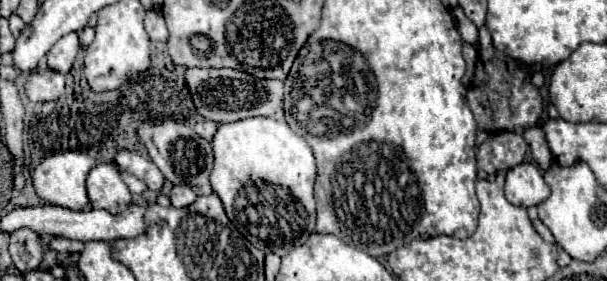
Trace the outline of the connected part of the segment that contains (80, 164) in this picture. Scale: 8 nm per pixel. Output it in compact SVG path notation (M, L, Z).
M60 152L56 156L50 156L44 159L32 174L36 194L46 204L58 204L58 206L66 206L70 210L82 210L88 204L84 182L86 182L88 172L94 166L96 166L96 160L92 156L88 156L86 152Z

